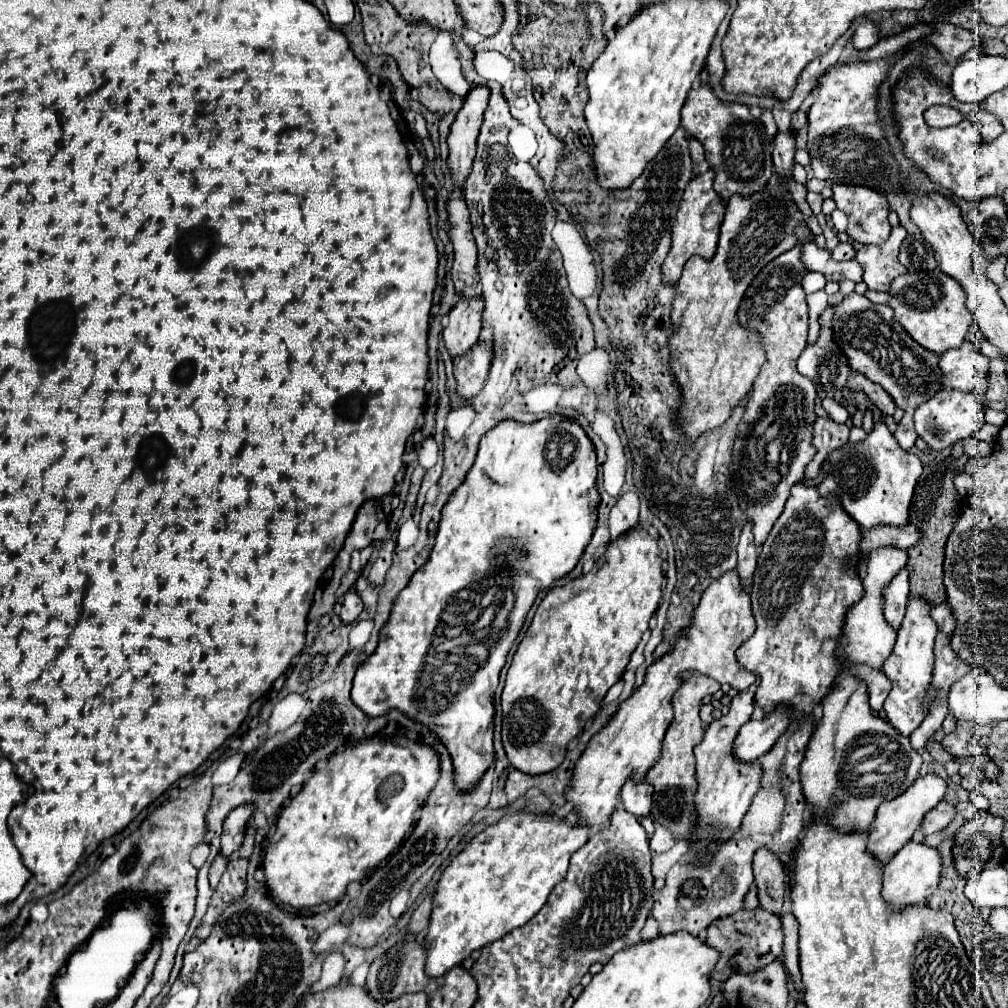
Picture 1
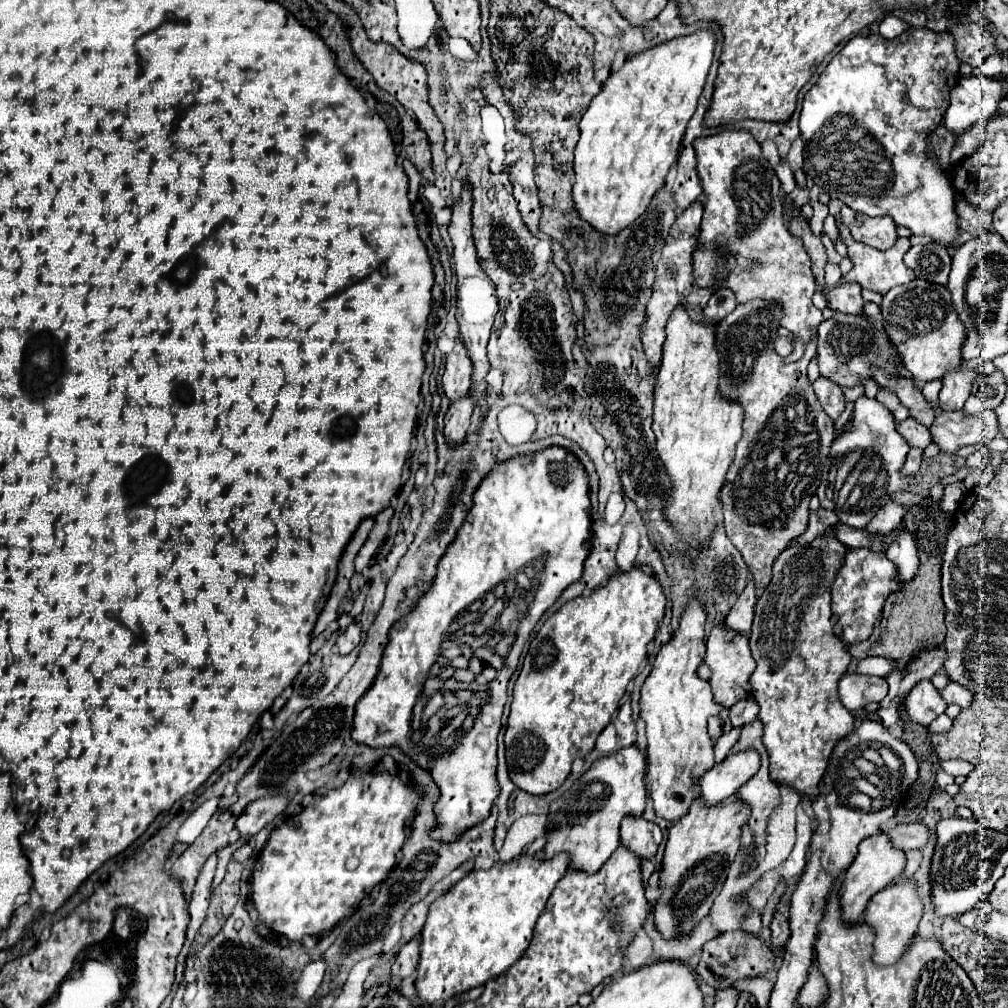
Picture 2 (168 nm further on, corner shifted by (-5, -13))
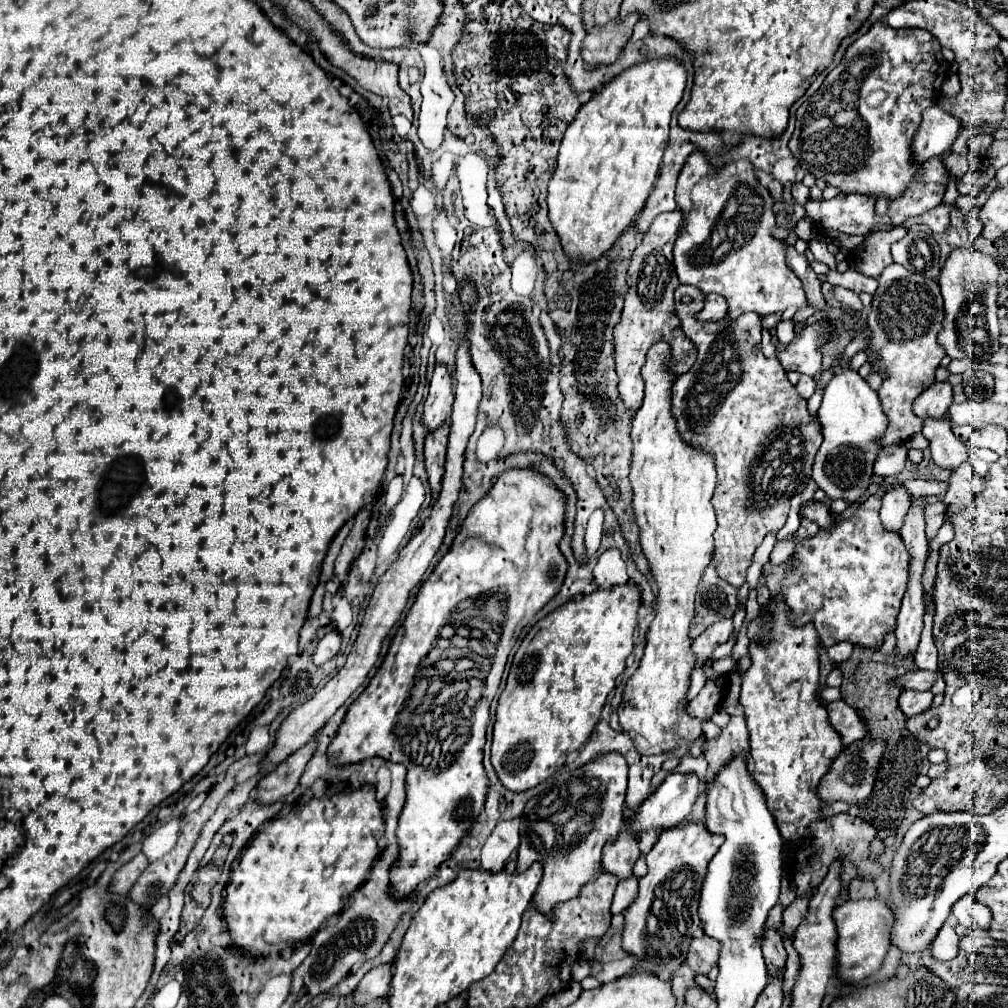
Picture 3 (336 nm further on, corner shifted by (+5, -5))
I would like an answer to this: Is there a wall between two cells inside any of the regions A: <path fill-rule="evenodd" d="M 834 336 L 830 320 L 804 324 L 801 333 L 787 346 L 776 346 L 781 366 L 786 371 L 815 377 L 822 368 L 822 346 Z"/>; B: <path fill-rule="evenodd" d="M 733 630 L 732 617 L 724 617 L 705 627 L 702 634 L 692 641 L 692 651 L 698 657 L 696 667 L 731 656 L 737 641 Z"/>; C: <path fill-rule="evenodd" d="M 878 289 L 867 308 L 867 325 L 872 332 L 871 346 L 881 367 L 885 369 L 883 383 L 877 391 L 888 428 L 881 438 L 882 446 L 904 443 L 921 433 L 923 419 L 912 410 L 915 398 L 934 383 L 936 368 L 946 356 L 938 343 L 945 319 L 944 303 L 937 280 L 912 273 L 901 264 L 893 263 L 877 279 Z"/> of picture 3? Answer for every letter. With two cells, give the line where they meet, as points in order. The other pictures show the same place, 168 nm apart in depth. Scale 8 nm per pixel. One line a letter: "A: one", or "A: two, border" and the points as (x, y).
A: one
B: two, border (733, 632), (725, 642), (713, 650), (708, 660)
C: one

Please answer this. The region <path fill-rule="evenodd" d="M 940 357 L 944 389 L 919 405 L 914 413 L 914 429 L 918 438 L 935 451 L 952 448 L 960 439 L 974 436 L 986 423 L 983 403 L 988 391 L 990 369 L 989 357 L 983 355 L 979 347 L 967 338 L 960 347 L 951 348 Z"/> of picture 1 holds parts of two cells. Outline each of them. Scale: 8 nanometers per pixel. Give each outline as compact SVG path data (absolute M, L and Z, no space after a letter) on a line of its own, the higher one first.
M965 338L960 347L940 356L942 385L949 390L975 393L985 403L988 391L990 359L977 345Z
M942 389L937 395L919 405L914 413L914 429L918 438L935 451L952 448L963 438L970 438L986 423L984 405L975 393Z

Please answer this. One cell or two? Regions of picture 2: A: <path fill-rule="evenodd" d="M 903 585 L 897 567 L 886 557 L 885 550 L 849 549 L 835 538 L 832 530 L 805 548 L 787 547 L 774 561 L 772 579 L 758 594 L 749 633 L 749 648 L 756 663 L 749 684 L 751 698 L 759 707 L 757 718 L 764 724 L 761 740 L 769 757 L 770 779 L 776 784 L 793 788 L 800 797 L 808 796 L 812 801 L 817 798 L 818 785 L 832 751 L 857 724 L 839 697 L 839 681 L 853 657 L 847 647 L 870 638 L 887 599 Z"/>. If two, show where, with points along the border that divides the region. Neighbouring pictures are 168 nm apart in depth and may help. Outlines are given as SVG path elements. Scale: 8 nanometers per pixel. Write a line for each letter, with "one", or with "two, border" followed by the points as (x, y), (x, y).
A: two, border (849, 549), (843, 555), (830, 586), (830, 609), (838, 616), (833, 633), (847, 646)

